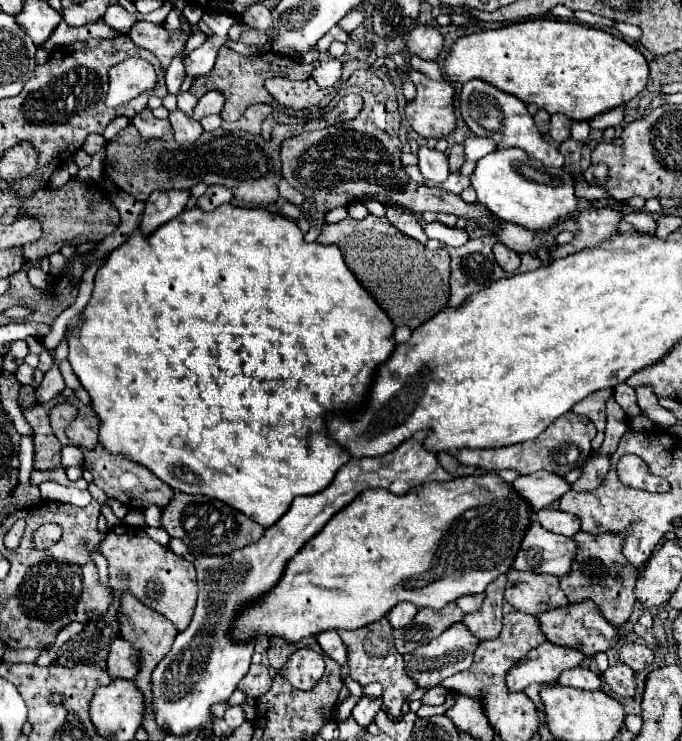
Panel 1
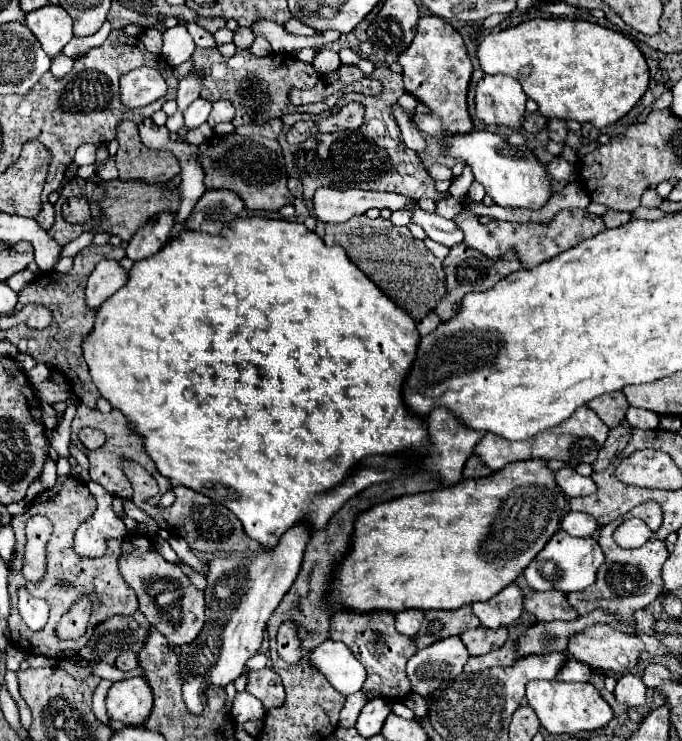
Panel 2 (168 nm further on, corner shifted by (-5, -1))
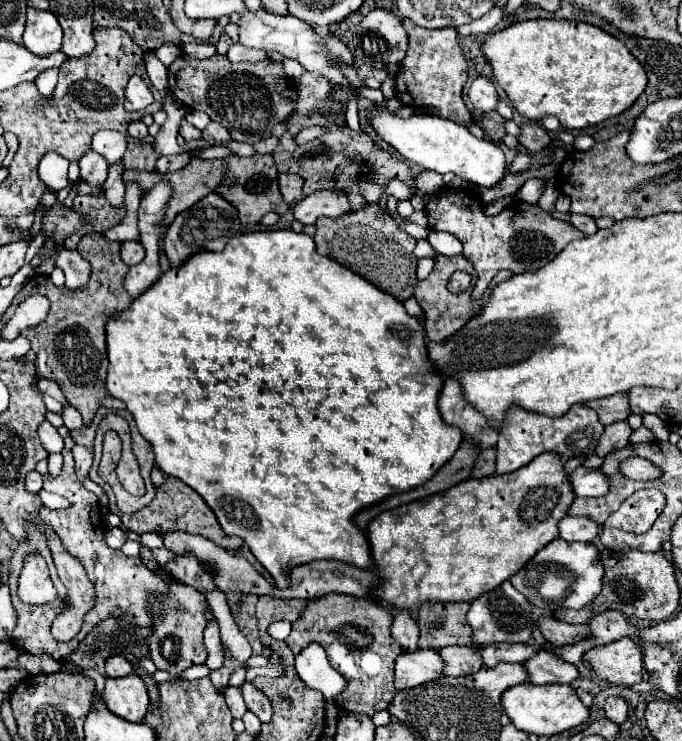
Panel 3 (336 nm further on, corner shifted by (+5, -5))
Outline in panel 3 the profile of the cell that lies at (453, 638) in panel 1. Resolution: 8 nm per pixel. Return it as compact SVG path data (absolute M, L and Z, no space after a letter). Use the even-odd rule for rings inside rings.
M436 650L404 652L396 660L394 684L396 690L410 690L424 682L432 682L442 676L444 660Z

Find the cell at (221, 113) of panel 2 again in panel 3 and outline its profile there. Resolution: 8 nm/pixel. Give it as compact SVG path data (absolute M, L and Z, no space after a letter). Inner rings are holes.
M210 122L210 124L202 130L202 138L208 140L210 144L218 146L218 144L228 142L228 140L230 140L230 134L228 134L228 130L226 130L222 124L218 124L218 122Z

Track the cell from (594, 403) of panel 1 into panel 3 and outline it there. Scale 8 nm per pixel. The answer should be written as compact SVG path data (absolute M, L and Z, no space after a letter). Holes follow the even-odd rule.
M626 394L606 396L604 400L590 400L590 402L586 402L586 406L596 410L600 424L604 424L604 426L626 420L630 416L630 412L628 412L628 396Z

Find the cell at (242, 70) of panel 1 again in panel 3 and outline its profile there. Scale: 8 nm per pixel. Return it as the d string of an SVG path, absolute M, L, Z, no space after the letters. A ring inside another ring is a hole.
M184 54L174 60L172 68L168 68L168 90L188 110L202 110L210 116L210 120L224 124L234 140L254 144L270 136L274 126L284 122L294 110L294 104L288 102L296 102L296 92L286 92L286 78L284 66L272 60L258 64L232 64L220 54L206 60Z

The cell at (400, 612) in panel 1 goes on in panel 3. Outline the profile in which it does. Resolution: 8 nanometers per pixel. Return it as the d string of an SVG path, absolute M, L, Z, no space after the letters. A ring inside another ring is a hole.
M402 610L394 616L392 638L408 652L418 648L418 624L406 610Z

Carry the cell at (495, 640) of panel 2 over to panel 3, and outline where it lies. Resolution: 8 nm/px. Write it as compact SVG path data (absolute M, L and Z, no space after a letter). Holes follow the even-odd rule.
M448 646L440 650L440 656L444 658L444 676L462 676L462 674L474 674L482 668L482 656L478 652L478 646Z

